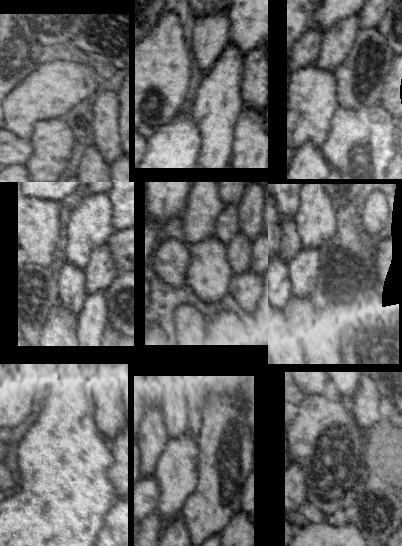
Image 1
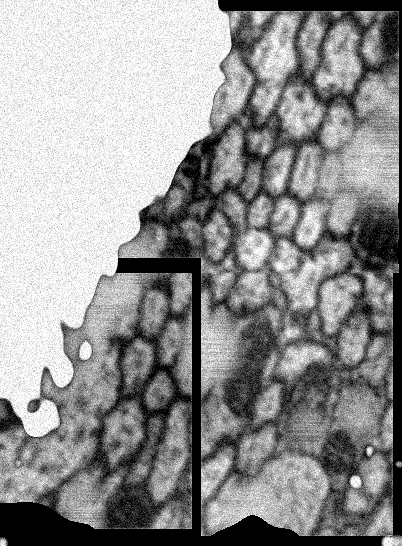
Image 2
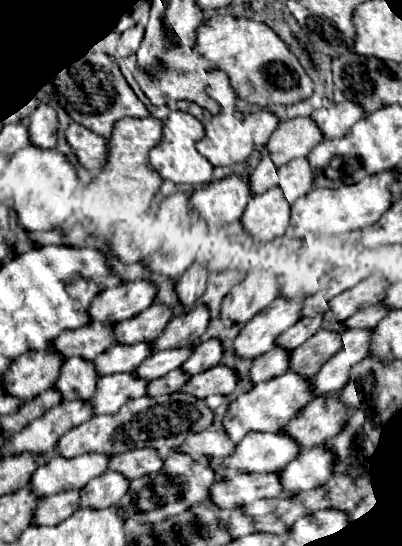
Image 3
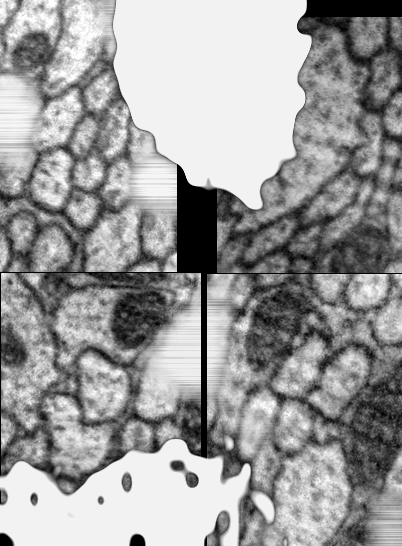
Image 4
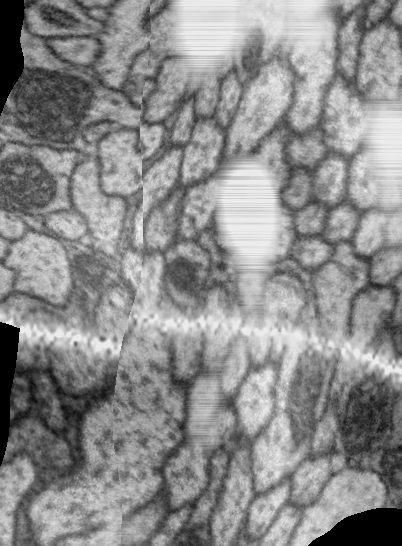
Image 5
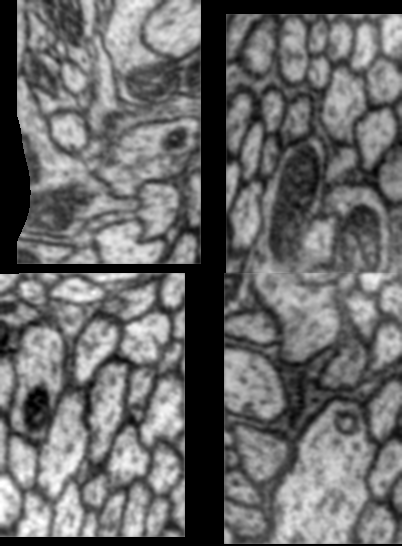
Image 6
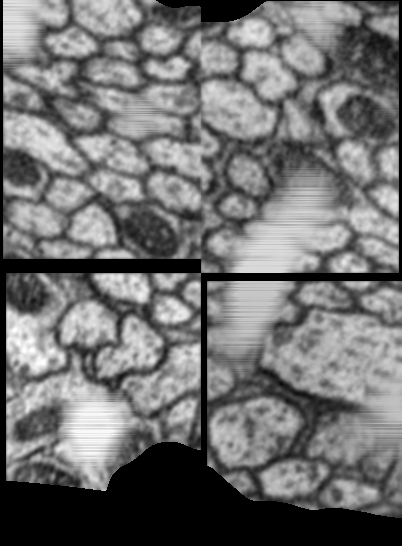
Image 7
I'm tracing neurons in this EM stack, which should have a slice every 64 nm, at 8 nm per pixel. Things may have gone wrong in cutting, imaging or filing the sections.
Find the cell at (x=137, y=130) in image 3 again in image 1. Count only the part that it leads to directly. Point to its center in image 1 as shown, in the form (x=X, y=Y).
(x=35, y=223)

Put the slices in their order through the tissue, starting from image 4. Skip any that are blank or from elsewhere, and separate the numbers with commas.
4, 7, 3, 6, 2, 5, 1

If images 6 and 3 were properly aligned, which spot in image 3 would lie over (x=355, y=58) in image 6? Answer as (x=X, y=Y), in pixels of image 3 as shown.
(x=300, y=387)

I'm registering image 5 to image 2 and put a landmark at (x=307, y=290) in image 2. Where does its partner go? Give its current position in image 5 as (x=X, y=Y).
(x=345, y=292)

